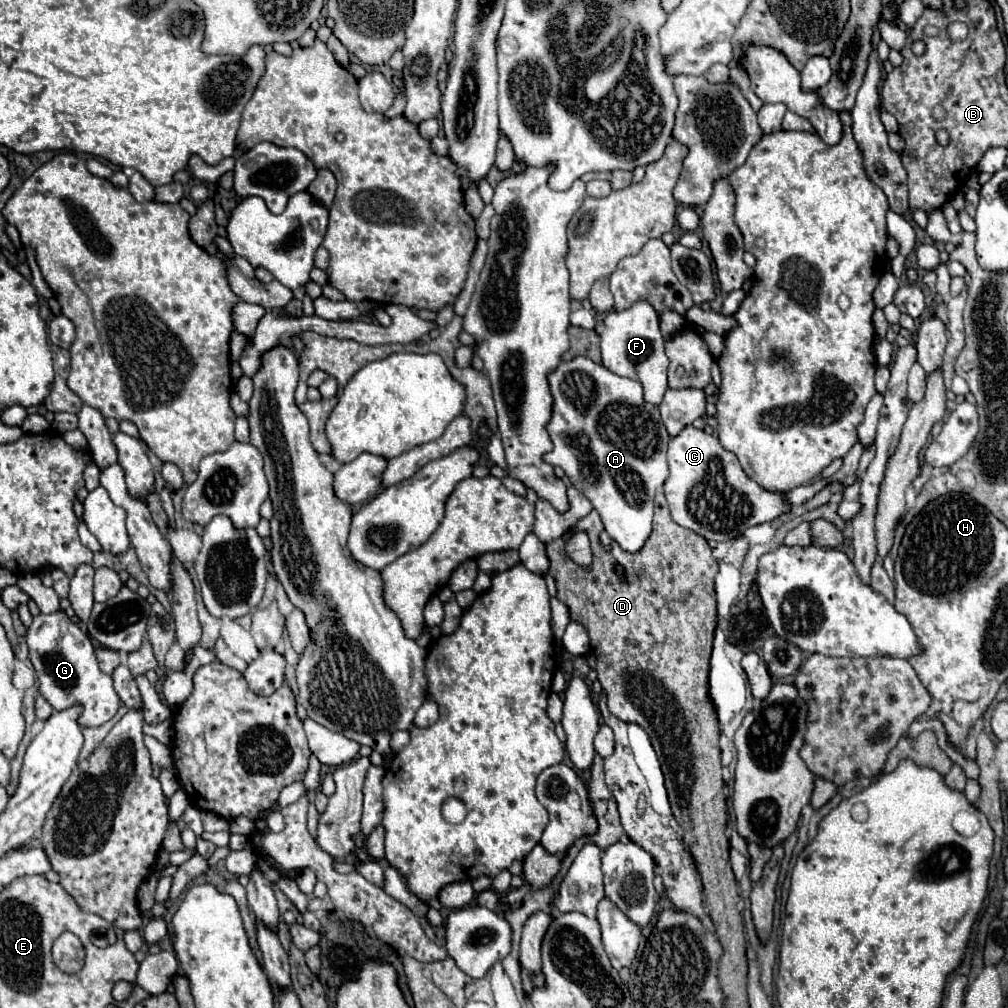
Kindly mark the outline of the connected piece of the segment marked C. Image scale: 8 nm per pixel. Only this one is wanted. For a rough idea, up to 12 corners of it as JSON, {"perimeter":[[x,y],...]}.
{"perimeter":[[715,435],[669,441],[671,517],[707,541],[791,509]]}

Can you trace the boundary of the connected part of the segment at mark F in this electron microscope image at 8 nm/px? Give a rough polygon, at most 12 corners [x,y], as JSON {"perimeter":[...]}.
{"perimeter":[[649,303],[605,315],[603,365],[659,407],[669,359]]}

